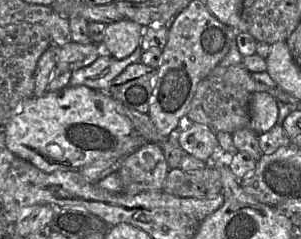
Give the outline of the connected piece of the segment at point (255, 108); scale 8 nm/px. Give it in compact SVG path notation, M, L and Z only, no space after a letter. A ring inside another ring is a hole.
M267 92L252 93L249 101L249 128L257 134L269 131L278 119L277 100Z

